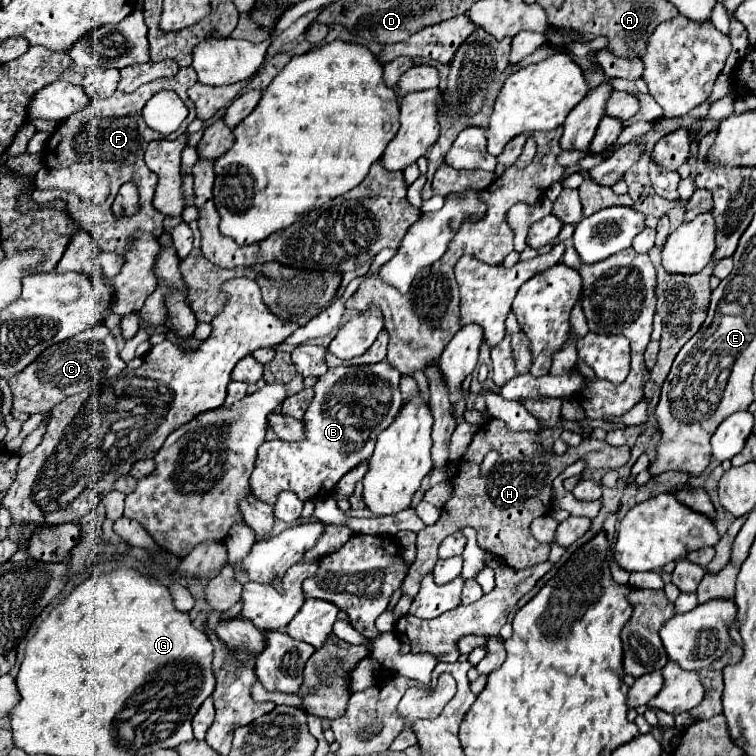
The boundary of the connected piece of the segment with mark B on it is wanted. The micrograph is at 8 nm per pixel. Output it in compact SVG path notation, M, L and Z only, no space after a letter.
M376 362L376 364L366 364L366 366L340 366L340 368L330 368L324 376L318 378L314 386L314 398L308 406L308 412L304 416L304 426L306 426L306 438L302 442L284 442L284 440L270 440L264 442L258 448L258 458L256 458L256 468L252 472L252 490L254 494L268 502L276 502L276 494L282 490L292 490L302 502L304 500L314 500L314 498L326 498L332 494L332 488L336 482L354 466L360 462L368 460L374 452L374 442L376 436L392 424L396 418L400 406L402 406L402 394L398 388L400 372L394 366L388 366L388 362Z

